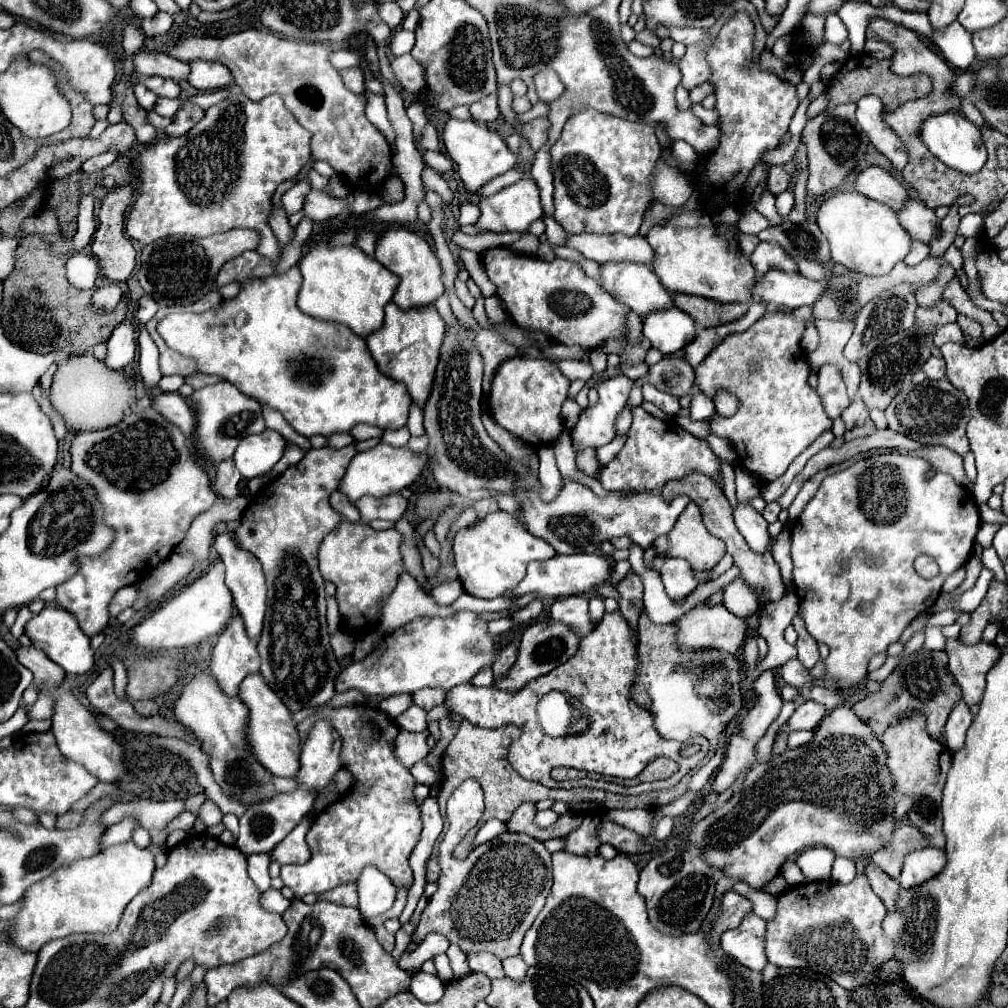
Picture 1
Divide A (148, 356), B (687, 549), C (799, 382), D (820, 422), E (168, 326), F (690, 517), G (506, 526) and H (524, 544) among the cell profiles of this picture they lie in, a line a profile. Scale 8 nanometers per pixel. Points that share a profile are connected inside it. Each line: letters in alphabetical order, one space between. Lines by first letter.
A
B F
C D
E
G H

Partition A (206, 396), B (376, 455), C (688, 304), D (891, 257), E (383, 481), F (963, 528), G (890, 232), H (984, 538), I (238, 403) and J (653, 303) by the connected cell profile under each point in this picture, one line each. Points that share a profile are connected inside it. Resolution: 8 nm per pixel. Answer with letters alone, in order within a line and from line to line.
A I
B E
C
D G
F
H
J

